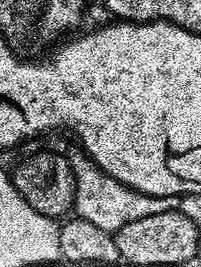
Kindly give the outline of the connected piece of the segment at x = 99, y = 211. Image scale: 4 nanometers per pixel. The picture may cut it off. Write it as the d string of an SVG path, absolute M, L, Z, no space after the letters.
M83 154L71 157L76 183L76 203L74 212L77 217L92 225L115 234L126 226L126 222L138 222L138 218L150 218L150 214L171 212L177 207L175 196L147 196L128 188L112 176L107 176L89 156Z

